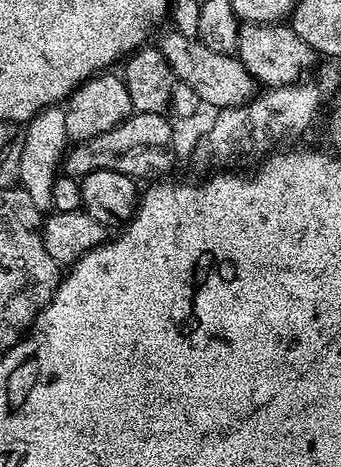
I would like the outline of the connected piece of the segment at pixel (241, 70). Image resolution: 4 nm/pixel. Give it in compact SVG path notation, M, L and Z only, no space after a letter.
M167 30L160 36L158 47L166 62L172 68L172 74L177 80L186 82L198 94L201 105L221 108L236 108L239 104L247 104L258 92L258 81L249 74L246 66L235 55L227 52L210 50L199 38L183 36L175 30Z

